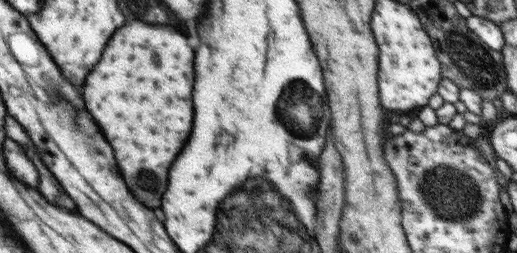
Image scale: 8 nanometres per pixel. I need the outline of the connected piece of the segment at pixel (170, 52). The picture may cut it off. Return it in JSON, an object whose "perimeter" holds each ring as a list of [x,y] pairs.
{"perimeter":[[[145,22],[123,26],[117,30],[117,38],[109,42],[109,50],[105,50],[101,66],[93,70],[93,78],[89,78],[89,86],[85,86],[83,94],[85,102],[89,102],[89,110],[93,110],[93,118],[101,122],[101,130],[105,130],[109,142],[117,146],[117,162],[121,162],[121,170],[125,170],[129,190],[133,190],[145,206],[163,210],[163,194],[169,188],[169,170],[175,156],[183,150],[193,124],[193,50],[189,48],[187,38],[167,26],[151,26]]]}

